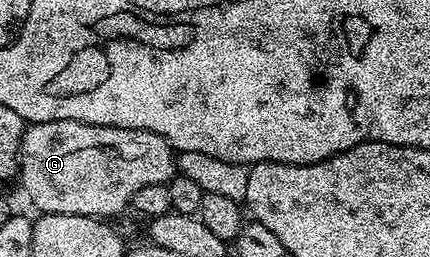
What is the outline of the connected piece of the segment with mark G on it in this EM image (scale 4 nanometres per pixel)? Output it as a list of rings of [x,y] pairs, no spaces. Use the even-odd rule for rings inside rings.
[[[47,121],[46,123],[31,123],[25,128],[22,135],[22,147],[20,148],[20,172],[18,181],[24,184],[24,189],[28,192],[28,197],[37,205],[40,213],[61,213],[62,215],[86,215],[87,217],[98,217],[101,219],[112,219],[115,213],[120,213],[125,208],[131,206],[134,195],[142,191],[142,187],[151,185],[167,185],[173,177],[177,176],[176,168],[177,154],[169,145],[165,137],[154,135],[150,131],[141,129],[119,129],[109,125],[91,125],[81,121]]]

